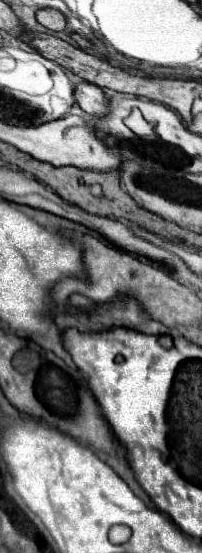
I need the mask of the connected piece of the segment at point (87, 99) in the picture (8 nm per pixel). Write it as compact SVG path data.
M79 82L73 90L73 96L77 100L77 104L81 106L81 110L85 110L91 116L101 116L107 112L107 96L105 92L89 82Z

